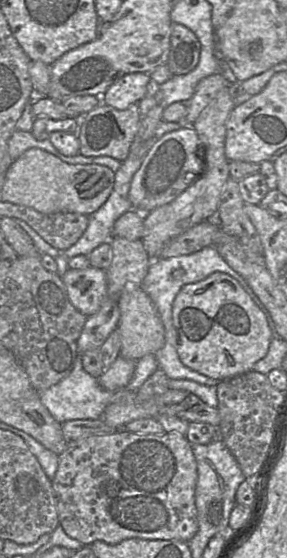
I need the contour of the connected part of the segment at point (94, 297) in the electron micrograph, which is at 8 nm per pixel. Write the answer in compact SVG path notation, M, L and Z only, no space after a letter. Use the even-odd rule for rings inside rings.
M89 267L84 270L69 268L61 277L69 299L82 314L95 314L107 297L105 270Z

